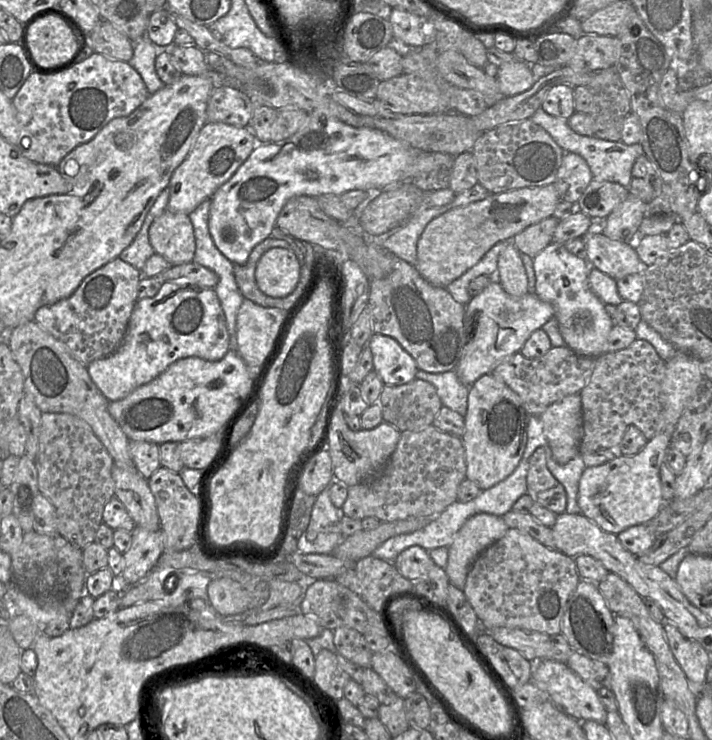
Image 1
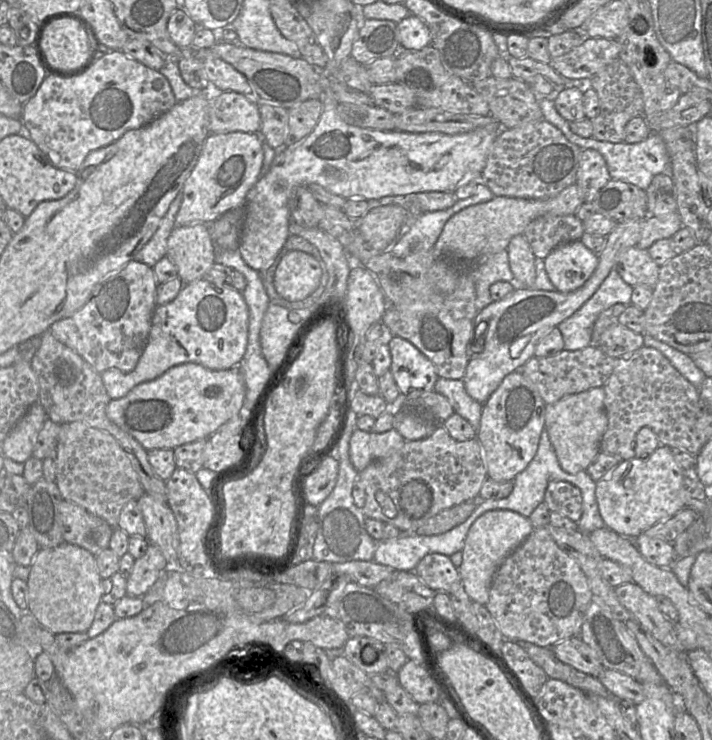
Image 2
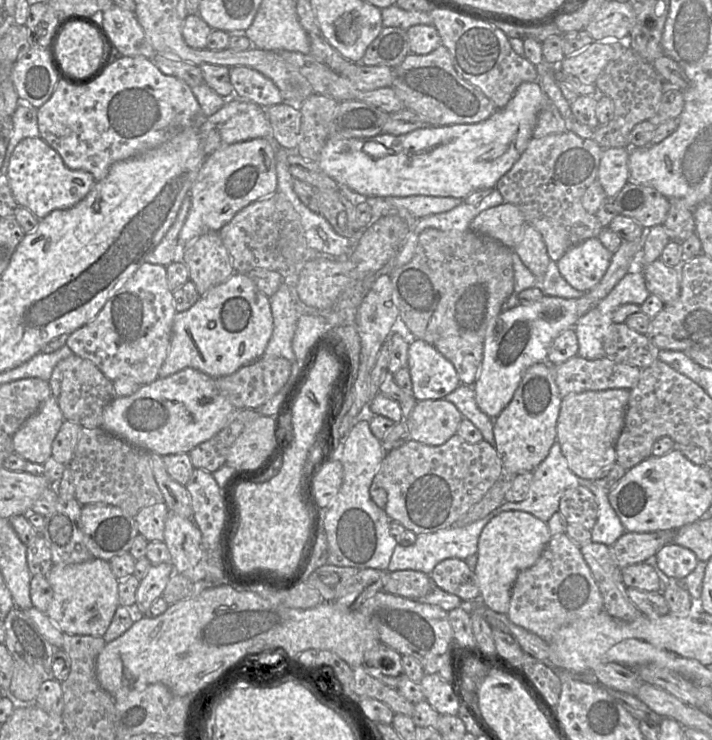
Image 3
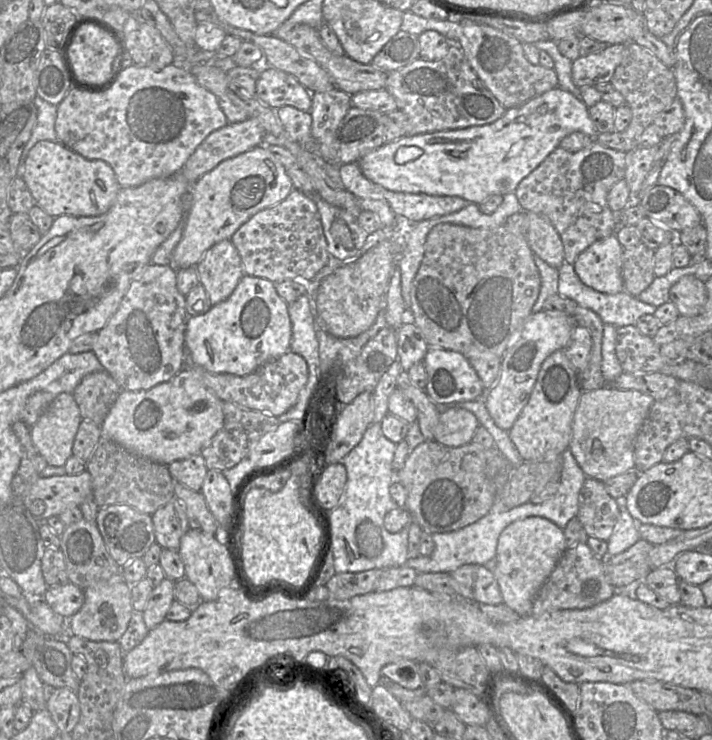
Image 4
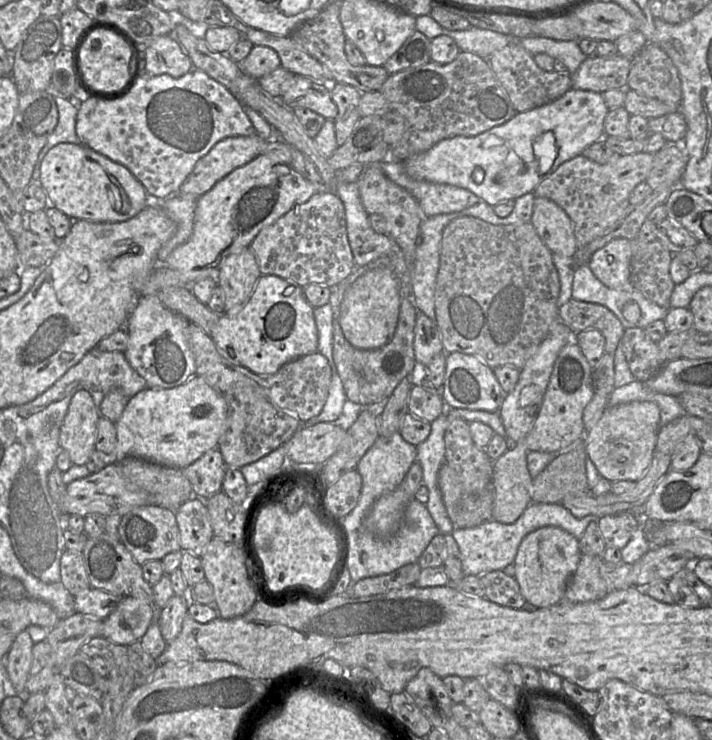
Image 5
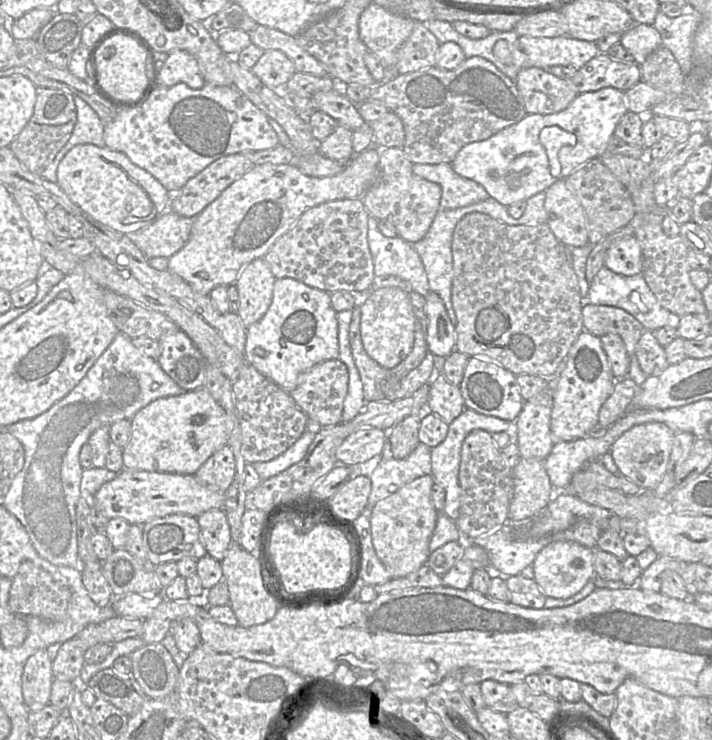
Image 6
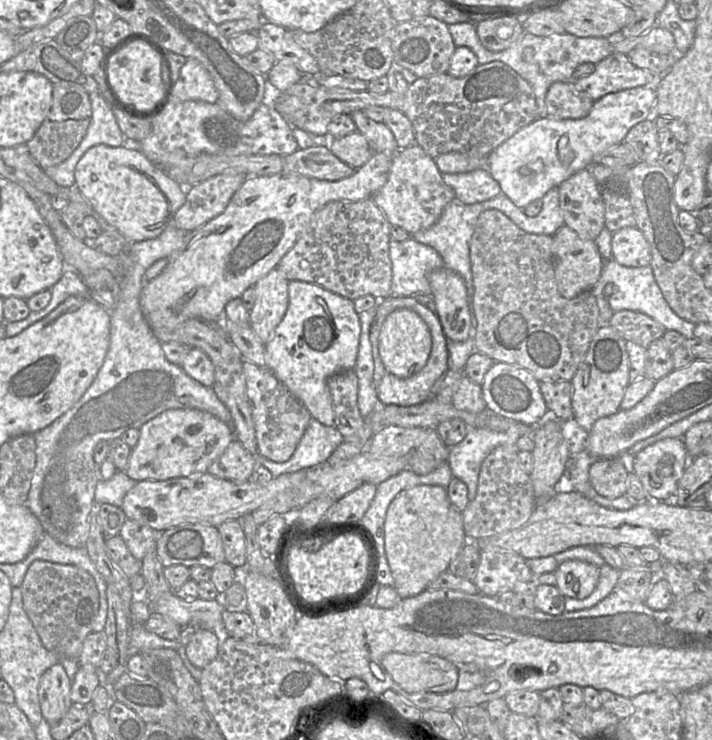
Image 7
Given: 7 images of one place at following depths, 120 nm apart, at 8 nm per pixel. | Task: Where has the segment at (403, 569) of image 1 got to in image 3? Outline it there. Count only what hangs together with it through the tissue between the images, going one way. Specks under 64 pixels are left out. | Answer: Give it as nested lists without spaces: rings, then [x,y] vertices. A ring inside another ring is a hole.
[[[445,559],[429,574],[436,587],[462,601],[480,601],[474,572],[460,559]]]

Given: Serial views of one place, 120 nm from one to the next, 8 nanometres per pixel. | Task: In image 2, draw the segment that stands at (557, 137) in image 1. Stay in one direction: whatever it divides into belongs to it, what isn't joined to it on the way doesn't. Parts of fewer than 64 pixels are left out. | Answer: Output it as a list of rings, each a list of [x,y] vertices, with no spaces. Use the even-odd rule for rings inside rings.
[[[544,98],[539,101],[544,120],[558,128],[573,144],[576,144],[583,150],[594,149],[604,157],[612,180],[627,182],[646,190],[655,175],[663,173],[671,176],[671,166],[667,148],[665,142],[658,134],[650,134],[646,140],[633,144],[628,144],[624,141],[621,143],[599,141],[593,137],[583,138],[571,130],[570,122],[559,114],[555,108],[554,100]]]

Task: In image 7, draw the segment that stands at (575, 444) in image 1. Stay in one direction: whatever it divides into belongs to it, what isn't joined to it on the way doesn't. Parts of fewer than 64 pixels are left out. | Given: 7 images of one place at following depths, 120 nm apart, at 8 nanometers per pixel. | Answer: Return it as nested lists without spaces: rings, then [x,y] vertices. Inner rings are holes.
[[[664,438],[635,454],[633,473],[639,477],[648,498],[672,502],[689,460],[682,439]]]

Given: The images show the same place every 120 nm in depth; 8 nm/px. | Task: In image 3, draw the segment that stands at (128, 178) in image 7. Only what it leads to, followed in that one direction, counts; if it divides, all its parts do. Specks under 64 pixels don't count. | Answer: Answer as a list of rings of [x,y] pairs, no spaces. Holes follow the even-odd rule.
[[[40,137],[25,138],[16,145],[8,159],[5,175],[17,204],[30,210],[39,220],[52,211],[74,207],[96,183],[89,172],[69,169],[61,156]]]

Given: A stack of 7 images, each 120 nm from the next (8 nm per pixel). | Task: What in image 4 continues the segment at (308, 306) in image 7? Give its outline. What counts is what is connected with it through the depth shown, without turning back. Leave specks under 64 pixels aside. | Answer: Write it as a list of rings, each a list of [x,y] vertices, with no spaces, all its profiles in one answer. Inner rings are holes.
[[[244,274],[226,300],[212,305],[204,314],[188,318],[185,330],[186,365],[199,366],[213,373],[245,376],[288,353],[291,338],[288,303],[278,295],[275,283]]]

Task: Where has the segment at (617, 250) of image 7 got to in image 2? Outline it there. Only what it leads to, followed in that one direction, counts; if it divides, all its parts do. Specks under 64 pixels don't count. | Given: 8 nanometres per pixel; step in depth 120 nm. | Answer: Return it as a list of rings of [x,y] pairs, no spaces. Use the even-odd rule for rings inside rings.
[[[578,240],[559,245],[543,261],[556,291],[570,293],[581,288],[592,276],[599,256]]]

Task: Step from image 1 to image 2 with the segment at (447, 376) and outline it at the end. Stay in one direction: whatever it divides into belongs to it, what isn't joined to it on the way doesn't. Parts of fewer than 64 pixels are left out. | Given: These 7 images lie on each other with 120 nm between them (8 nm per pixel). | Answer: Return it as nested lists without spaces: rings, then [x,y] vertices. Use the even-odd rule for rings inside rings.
[[[439,377],[434,390],[447,398],[454,413],[466,419],[477,431],[480,426],[483,405],[468,395],[462,380]]]

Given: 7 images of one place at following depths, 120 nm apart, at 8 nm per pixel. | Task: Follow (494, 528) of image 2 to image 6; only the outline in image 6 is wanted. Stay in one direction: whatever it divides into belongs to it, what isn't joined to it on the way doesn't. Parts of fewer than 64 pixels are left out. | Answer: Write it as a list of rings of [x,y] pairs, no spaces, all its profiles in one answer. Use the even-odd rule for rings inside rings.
[[[554,539],[537,554],[531,568],[533,580],[546,597],[568,599],[580,592],[594,578],[594,550],[575,541]]]

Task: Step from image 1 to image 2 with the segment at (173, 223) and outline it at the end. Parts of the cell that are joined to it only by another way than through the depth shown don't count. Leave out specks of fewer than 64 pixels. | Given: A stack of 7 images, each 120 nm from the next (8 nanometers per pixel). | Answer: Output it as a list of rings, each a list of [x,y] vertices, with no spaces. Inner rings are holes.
[[[196,223],[188,226],[175,226],[167,240],[167,257],[175,264],[178,278],[183,283],[203,279],[215,264],[216,245],[211,239],[209,226]]]

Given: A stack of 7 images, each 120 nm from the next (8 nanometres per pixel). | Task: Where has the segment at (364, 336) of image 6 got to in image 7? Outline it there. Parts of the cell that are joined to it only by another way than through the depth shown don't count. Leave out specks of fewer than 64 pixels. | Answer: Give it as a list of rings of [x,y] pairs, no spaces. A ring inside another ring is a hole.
[[[408,309],[391,311],[380,328],[378,350],[388,373],[408,378],[419,372],[427,363],[432,347],[432,337],[426,322]]]

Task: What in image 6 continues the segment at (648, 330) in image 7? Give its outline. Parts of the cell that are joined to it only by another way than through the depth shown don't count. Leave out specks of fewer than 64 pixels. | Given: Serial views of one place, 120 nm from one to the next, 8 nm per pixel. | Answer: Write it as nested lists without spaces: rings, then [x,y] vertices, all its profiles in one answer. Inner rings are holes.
[[[585,303],[582,307],[582,317],[585,331],[598,337],[605,334],[616,334],[620,336],[625,344],[629,358],[635,354],[635,348],[642,333],[648,330],[627,311],[613,306]]]

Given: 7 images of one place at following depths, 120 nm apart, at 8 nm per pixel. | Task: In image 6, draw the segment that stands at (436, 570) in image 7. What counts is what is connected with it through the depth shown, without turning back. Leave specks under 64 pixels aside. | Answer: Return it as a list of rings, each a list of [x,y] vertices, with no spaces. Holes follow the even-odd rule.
[[[431,475],[416,478],[378,501],[372,510],[370,518],[372,544],[377,556],[391,573],[391,579],[406,577],[427,562],[430,555],[429,542],[439,513],[431,499],[433,485]]]

